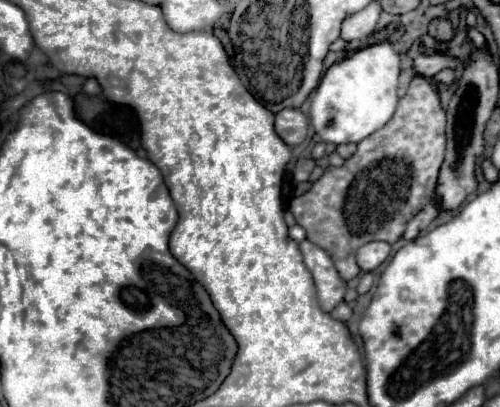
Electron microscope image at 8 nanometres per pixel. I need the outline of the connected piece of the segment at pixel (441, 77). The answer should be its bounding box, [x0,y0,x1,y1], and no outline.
[432,69,454,87]

